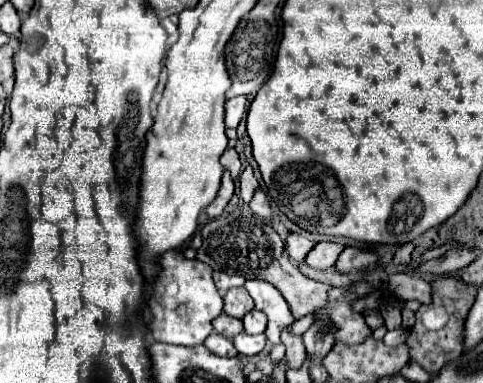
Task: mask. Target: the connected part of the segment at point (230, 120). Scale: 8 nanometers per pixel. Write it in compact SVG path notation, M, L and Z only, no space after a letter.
M246 96L226 100L226 128L236 128L246 112Z

